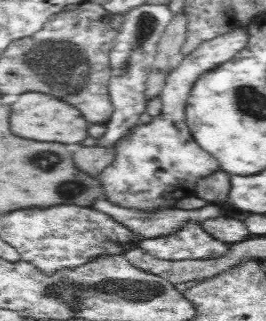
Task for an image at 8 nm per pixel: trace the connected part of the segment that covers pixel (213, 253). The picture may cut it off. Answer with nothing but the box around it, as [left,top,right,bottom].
[136,219,232,261]

